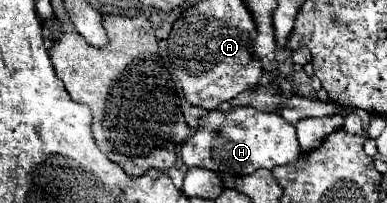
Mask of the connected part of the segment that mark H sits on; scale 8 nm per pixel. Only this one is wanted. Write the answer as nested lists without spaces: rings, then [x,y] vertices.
[[[234,107],[228,111],[214,109],[200,119],[194,135],[190,135],[180,151],[188,167],[206,167],[212,171],[228,171],[248,175],[256,169],[274,169],[298,161],[302,149],[296,139],[296,127],[276,113],[262,113],[252,107]]]

